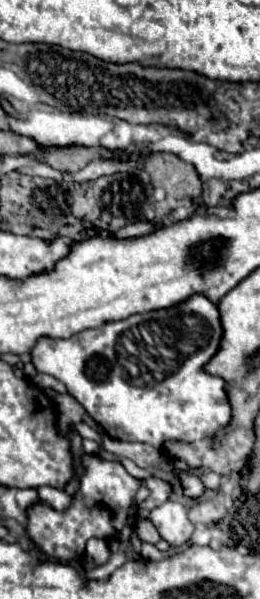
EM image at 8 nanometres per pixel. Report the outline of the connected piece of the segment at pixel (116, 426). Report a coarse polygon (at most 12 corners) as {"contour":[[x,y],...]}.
{"contour":[[192,294],[30,350],[110,438],[214,440],[224,328]]}

